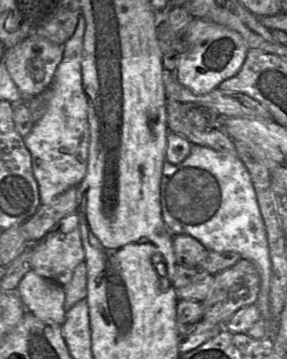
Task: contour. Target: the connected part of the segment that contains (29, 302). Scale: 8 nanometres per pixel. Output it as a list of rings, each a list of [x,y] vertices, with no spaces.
[[[29,271],[17,287],[26,310],[41,321],[62,325],[65,320],[65,292],[61,285]]]

